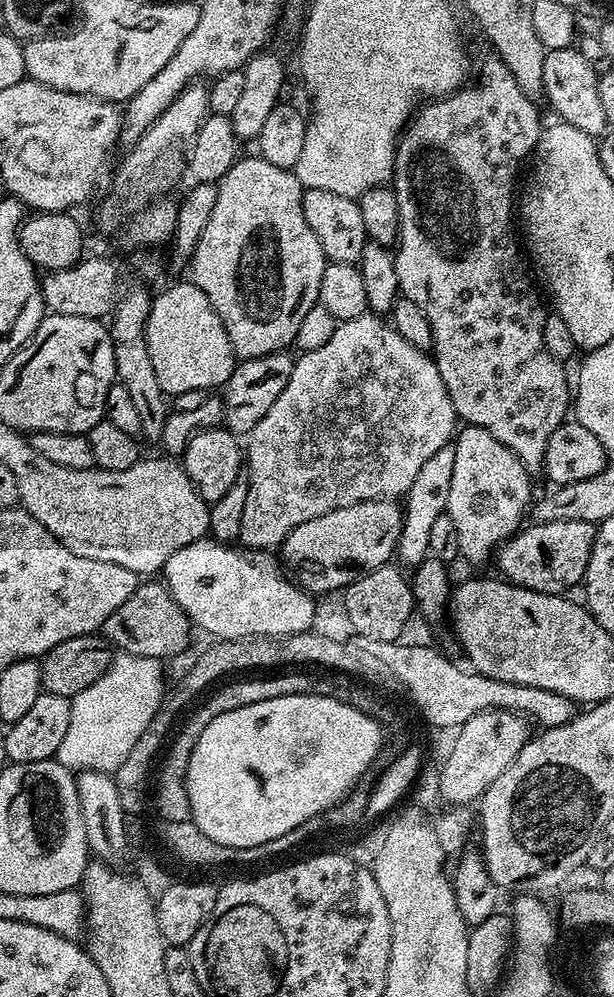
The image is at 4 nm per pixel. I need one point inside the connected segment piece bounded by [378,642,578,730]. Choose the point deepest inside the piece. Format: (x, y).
(448, 697)

